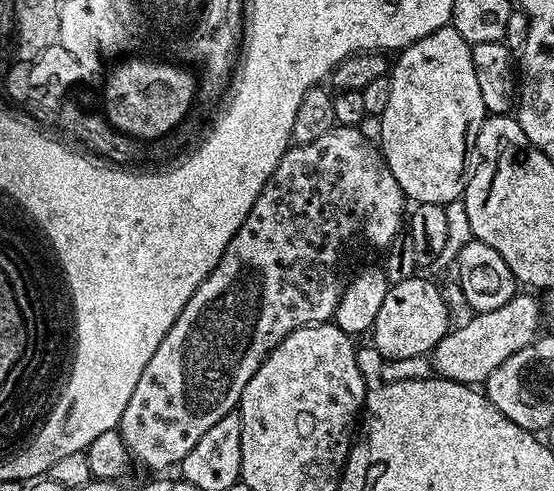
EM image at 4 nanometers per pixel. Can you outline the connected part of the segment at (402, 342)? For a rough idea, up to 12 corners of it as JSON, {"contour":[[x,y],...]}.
{"contour":[[423,275],[389,287],[370,329],[385,361],[428,356],[450,331]]}

